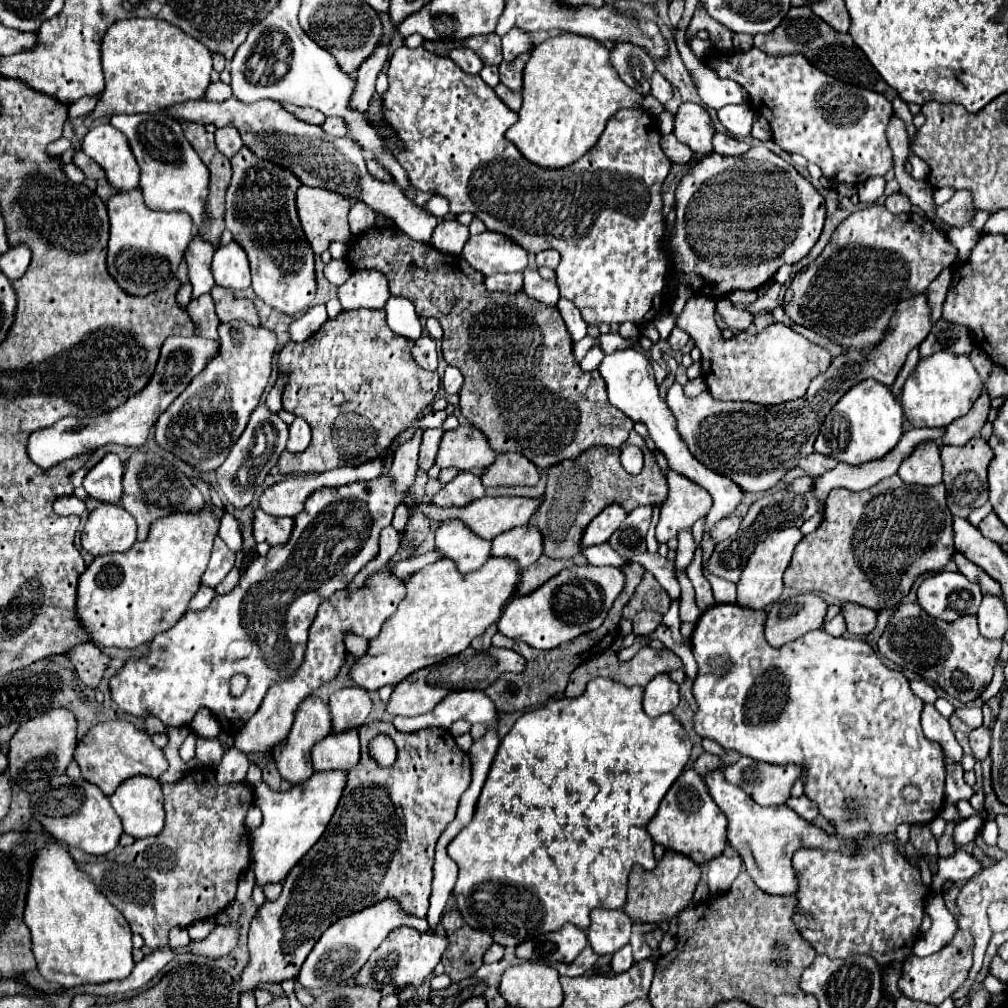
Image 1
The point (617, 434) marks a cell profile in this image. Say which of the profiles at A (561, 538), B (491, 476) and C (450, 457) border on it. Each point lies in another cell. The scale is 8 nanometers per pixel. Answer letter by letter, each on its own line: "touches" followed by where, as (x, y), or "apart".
A: touches (583, 452)
B: touches (523, 455)
C: touches (483, 437)

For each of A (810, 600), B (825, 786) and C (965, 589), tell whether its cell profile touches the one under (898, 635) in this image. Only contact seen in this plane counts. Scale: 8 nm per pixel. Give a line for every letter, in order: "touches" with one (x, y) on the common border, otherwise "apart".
A: apart
B: touches (880, 656)
C: touches (939, 618)

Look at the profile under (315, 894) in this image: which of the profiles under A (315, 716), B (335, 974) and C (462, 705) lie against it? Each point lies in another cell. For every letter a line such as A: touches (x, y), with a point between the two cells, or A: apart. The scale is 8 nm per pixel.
A: apart
B: touches (357, 912)
C: touches (416, 730)

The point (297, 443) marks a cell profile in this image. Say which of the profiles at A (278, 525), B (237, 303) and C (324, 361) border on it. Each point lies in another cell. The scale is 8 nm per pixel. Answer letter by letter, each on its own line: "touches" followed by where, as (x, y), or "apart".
A: apart
B: apart
C: touches (310, 439)

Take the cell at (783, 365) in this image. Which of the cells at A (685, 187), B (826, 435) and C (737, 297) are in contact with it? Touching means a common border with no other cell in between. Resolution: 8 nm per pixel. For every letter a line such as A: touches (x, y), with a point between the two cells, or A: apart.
A: touches (705, 296)
B: apart
C: apart

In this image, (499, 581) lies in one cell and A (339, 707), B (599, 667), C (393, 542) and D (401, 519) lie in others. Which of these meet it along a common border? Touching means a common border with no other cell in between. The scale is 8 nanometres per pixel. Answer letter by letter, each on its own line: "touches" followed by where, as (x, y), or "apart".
A: touches (362, 688)
B: apart
C: apart
D: apart

